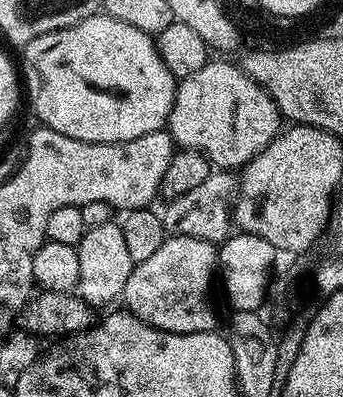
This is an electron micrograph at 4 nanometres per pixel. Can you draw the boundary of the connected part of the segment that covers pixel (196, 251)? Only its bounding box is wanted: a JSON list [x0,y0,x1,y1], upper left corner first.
[121,236,219,333]

